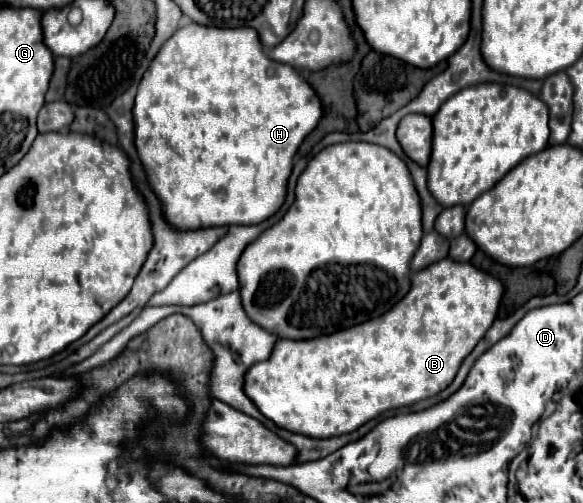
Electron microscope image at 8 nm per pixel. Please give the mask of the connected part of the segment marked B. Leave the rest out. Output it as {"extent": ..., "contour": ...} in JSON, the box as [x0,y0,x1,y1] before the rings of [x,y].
{"extent":[245,232,505,438],"contour":[[[465,232],[453,238],[449,250],[451,258],[447,256],[421,272],[413,272],[409,294],[377,320],[367,320],[365,324],[357,324],[357,328],[347,328],[345,332],[317,340],[277,340],[271,358],[251,366],[245,374],[247,396],[277,426],[303,436],[331,438],[349,434],[387,410],[411,406],[445,390],[453,382],[465,356],[471,354],[493,324],[505,292],[497,278],[465,262],[471,260],[475,250],[477,246]]]}

